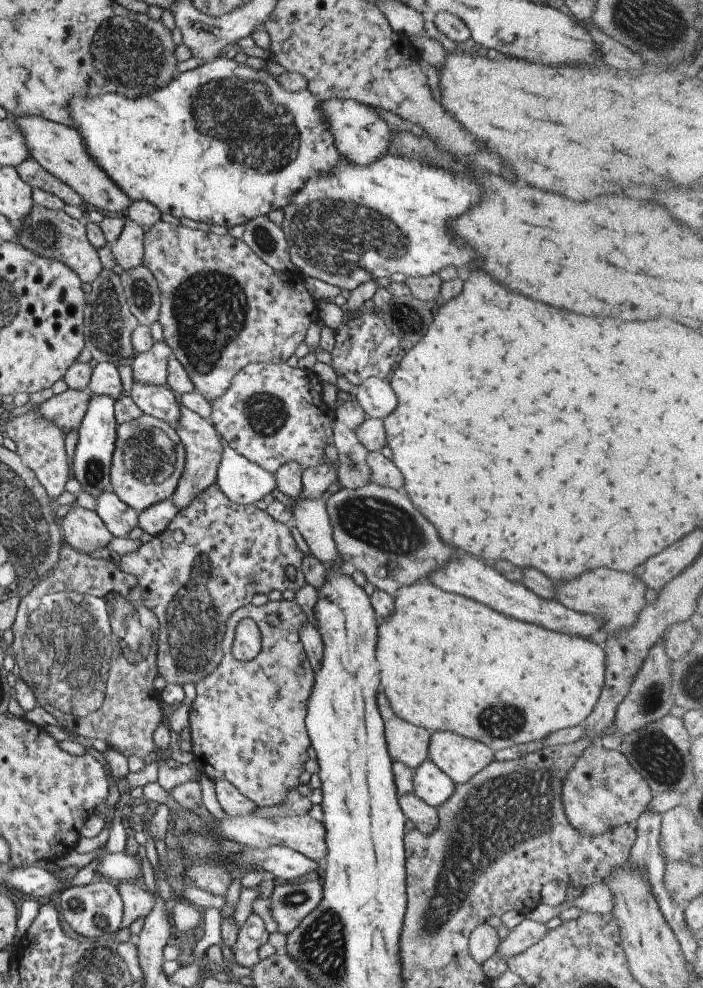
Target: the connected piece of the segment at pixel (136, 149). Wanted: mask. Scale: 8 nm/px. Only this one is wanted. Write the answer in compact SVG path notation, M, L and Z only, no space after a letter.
M230 55L217 57L205 62L193 70L175 74L171 82L168 82L159 90L148 92L146 95L136 99L128 99L117 93L107 93L98 97L70 98L67 112L74 122L74 129L77 129L80 137L84 140L84 149L92 156L92 161L104 170L110 181L132 201L139 199L146 200L157 207L157 210L171 214L175 217L190 218L191 220L205 222L215 226L237 226L245 224L252 218L263 216L271 210L283 210L292 195L298 193L302 186L315 175L329 173L330 170L340 163L351 163L345 160L344 156L335 148L332 132L320 113L320 100L314 97L306 88L295 92L283 90L282 86L264 69L256 70L247 67L244 63L233 61Z

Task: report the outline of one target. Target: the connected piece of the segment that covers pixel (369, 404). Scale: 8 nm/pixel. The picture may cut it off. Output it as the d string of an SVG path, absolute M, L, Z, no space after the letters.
M369 377L354 389L356 403L367 418L384 419L397 406L397 397L388 379Z

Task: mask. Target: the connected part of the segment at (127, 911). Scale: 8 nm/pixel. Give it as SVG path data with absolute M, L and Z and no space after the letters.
M121 881L115 888L122 900L123 912L120 928L129 928L131 922L137 918L145 918L155 904L154 894L148 890L142 890L135 884Z

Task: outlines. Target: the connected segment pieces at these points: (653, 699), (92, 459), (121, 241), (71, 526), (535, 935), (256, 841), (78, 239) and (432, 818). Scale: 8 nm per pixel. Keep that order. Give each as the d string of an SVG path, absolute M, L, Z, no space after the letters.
M662 638L650 648L640 669L634 676L625 698L618 704L614 714L616 734L624 737L630 732L643 728L646 724L663 718L674 704L670 689L669 661L662 649Z
M91 394L85 414L76 430L78 437L73 456L73 476L81 484L81 490L91 494L94 499L104 490L111 489L110 460L112 459L117 426L114 417L115 401L113 397L107 395Z
M129 219L123 222L121 234L117 237L117 240L109 244L116 264L119 264L123 271L142 264L143 237L144 232L141 227Z
M75 502L71 506L59 524L63 543L87 554L93 550L103 550L111 542L112 534L95 511L77 507Z
M523 919L521 923L508 930L508 934L503 942L496 942L495 950L500 954L500 957L507 960L509 957L523 952L539 939L542 939L547 931L548 929L544 923Z
M250 814L238 817L225 815L223 819L215 820L219 823L216 828L209 829L211 834L220 832L228 840L233 840L246 847L255 849L266 849L272 846L287 847L314 861L327 854L323 823L311 818L308 814L282 818L250 816Z
M33 204L31 212L24 219L12 221L11 224L16 228L15 241L19 241L20 245L36 255L43 254L61 261L77 274L81 282L90 283L103 269L96 248L93 248L87 240L84 225L62 210L49 210Z
M411 793L396 797L401 812L413 826L423 834L429 834L438 823L436 809L425 804Z

